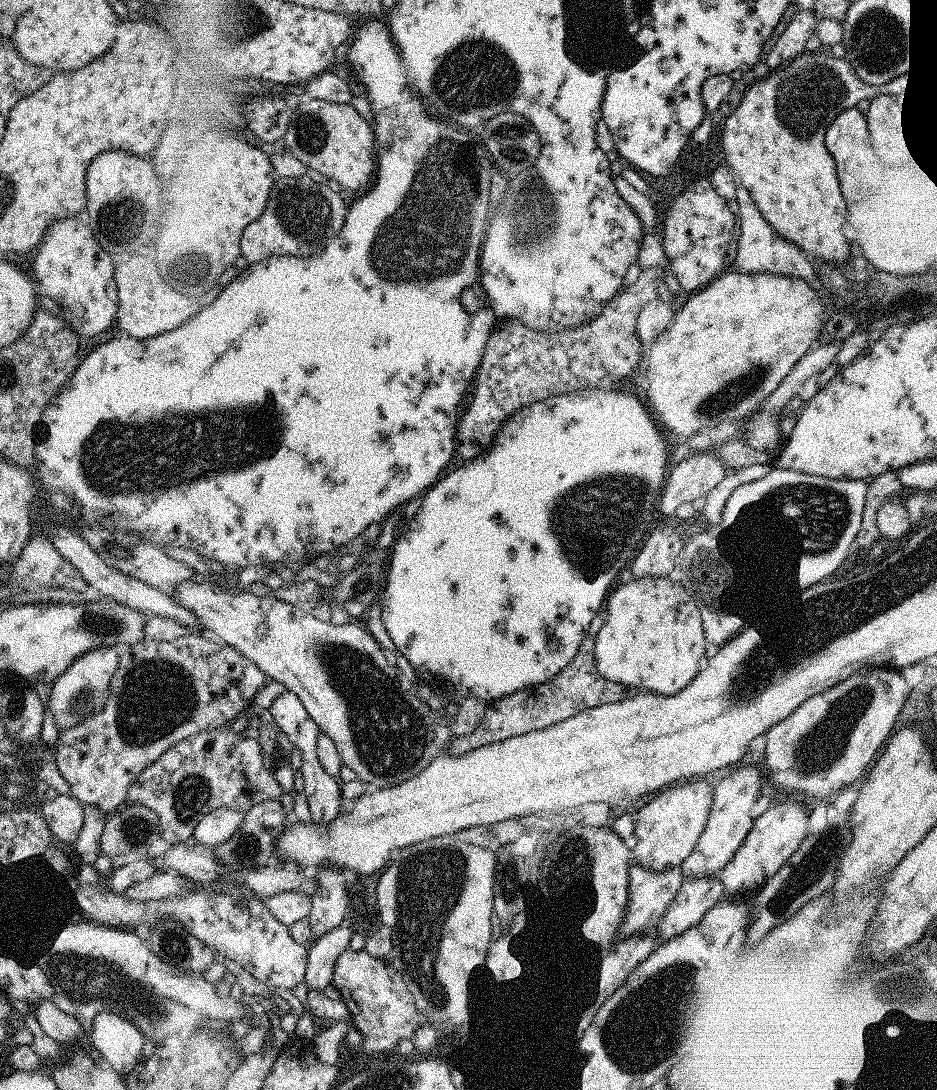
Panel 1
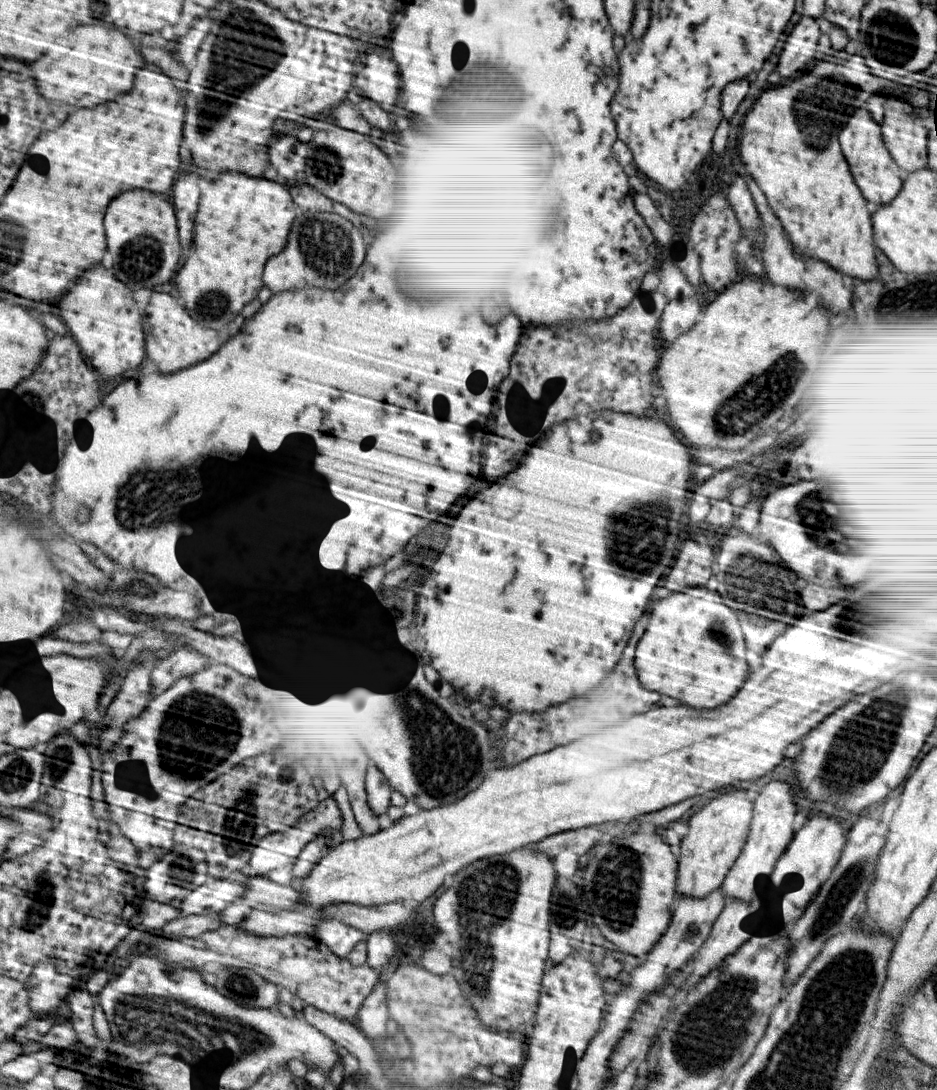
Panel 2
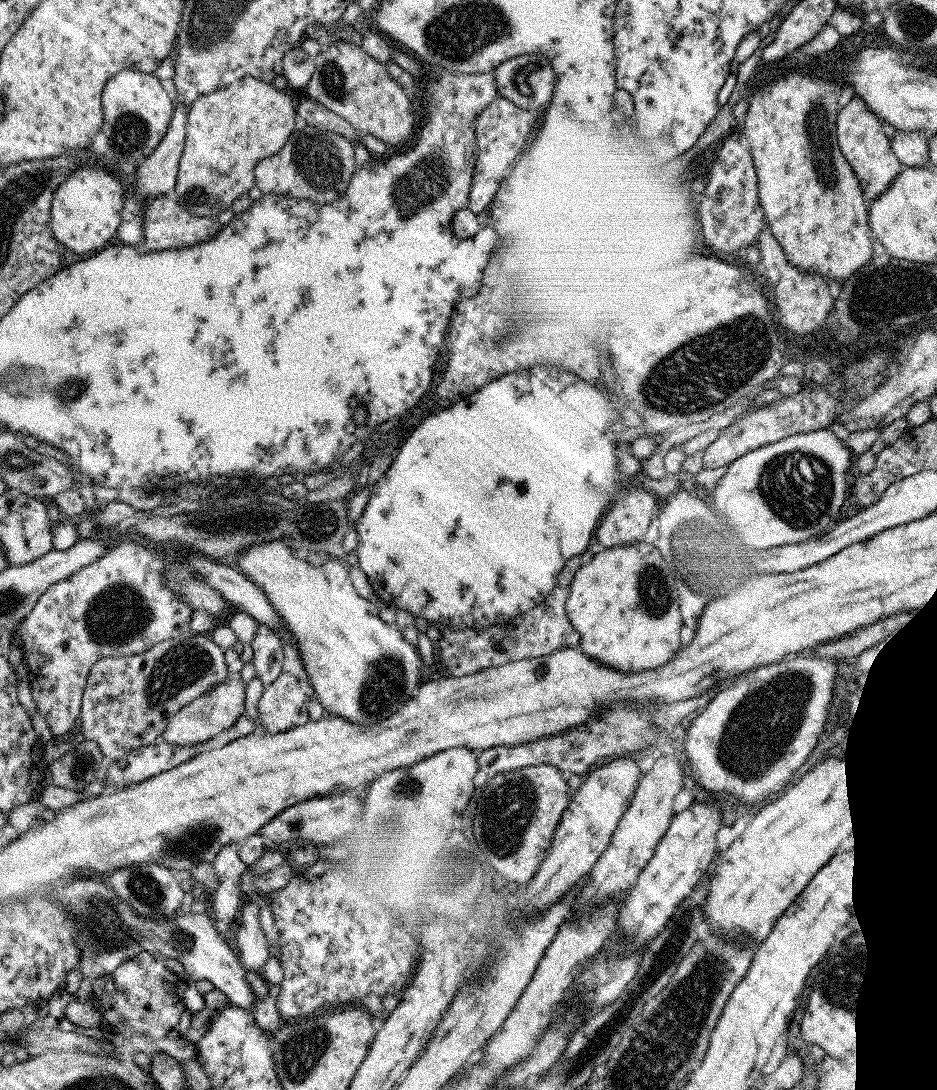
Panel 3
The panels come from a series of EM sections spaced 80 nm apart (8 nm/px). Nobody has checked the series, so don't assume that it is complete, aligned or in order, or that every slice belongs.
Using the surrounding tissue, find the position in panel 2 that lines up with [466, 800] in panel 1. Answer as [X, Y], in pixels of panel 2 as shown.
[515, 818]

